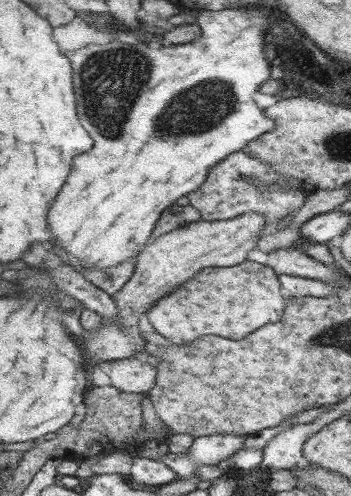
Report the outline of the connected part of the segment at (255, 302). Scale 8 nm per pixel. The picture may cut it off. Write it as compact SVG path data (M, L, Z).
M246 259L232 267L205 267L193 279L172 293L161 297L160 301L149 307L145 323L172 344L190 343L202 335L220 335L238 341L266 323L276 323L285 311L286 299L281 294L277 273L273 268Z

